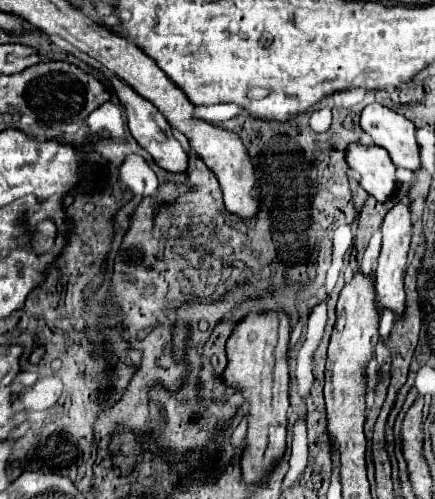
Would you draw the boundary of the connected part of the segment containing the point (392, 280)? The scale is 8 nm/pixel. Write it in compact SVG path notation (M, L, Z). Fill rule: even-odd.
M394 203L392 209L386 213L382 223L382 251L378 257L378 269L376 269L376 301L378 307L388 307L396 315L404 313L404 279L402 269L406 265L406 255L410 247L410 231L412 231L412 213L410 203Z

